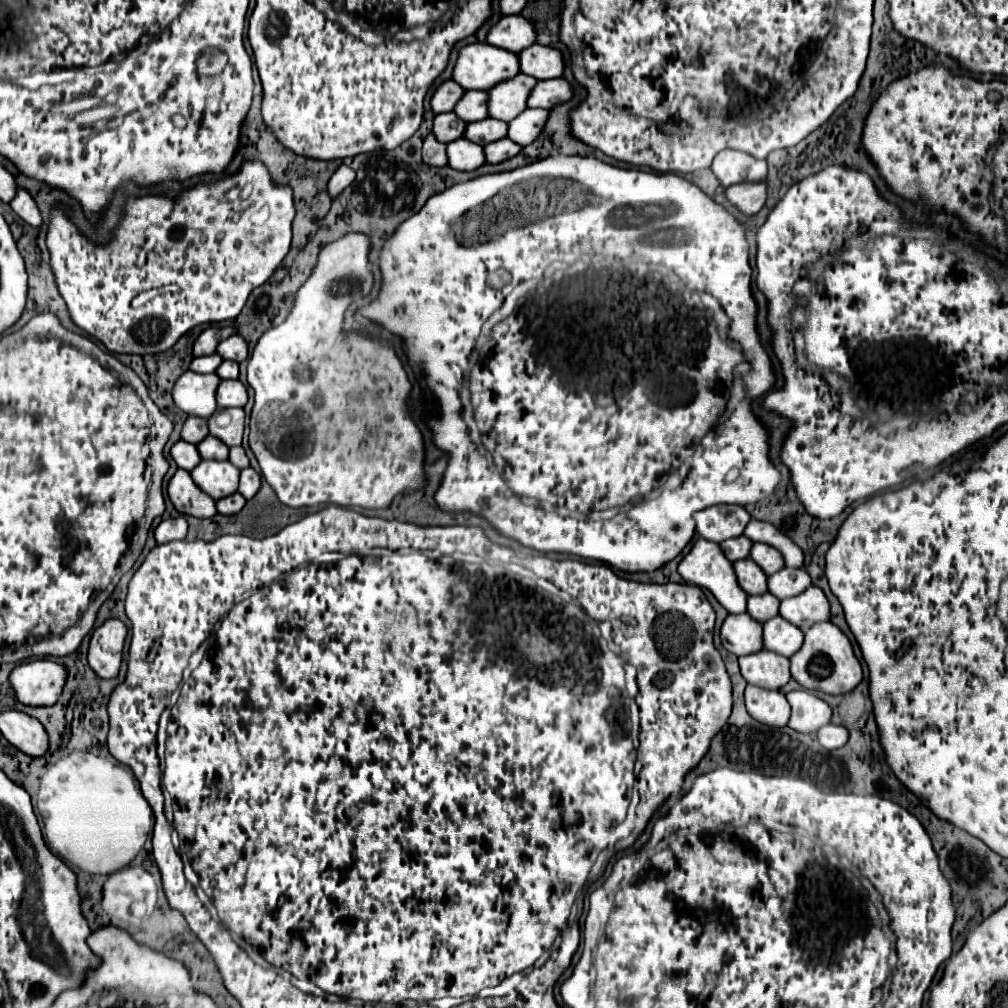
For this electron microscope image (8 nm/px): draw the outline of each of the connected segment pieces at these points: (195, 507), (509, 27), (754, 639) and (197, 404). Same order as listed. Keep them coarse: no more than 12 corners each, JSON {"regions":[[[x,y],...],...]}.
{"regions":[[[186,470],[168,484],[178,512],[194,518],[216,516],[216,502]],[[502,16],[486,42],[518,54],[536,42],[534,24]],[[750,614],[722,624],[724,648],[736,656],[764,648],[762,624]],[[188,370],[174,384],[174,402],[190,416],[216,410],[218,374]]]}

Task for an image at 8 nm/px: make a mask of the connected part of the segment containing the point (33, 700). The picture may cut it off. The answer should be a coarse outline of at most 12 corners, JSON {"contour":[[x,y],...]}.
{"contour":[[18,664],[10,682],[28,706],[56,704],[66,666]]}

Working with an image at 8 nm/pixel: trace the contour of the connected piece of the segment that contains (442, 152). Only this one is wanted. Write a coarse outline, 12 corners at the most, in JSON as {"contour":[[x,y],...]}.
{"contour":[[428,134],[422,160],[428,166],[448,164],[446,144]]}

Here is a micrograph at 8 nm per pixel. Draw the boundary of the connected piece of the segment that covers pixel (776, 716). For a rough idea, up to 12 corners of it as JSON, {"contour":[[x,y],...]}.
{"contour":[[746,686],[754,720],[782,728],[790,704],[778,690]]}

